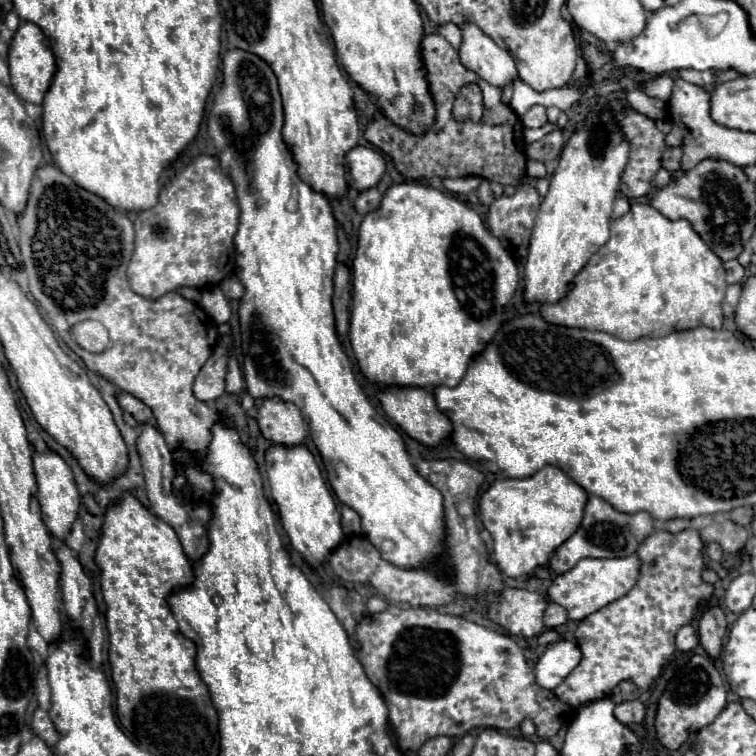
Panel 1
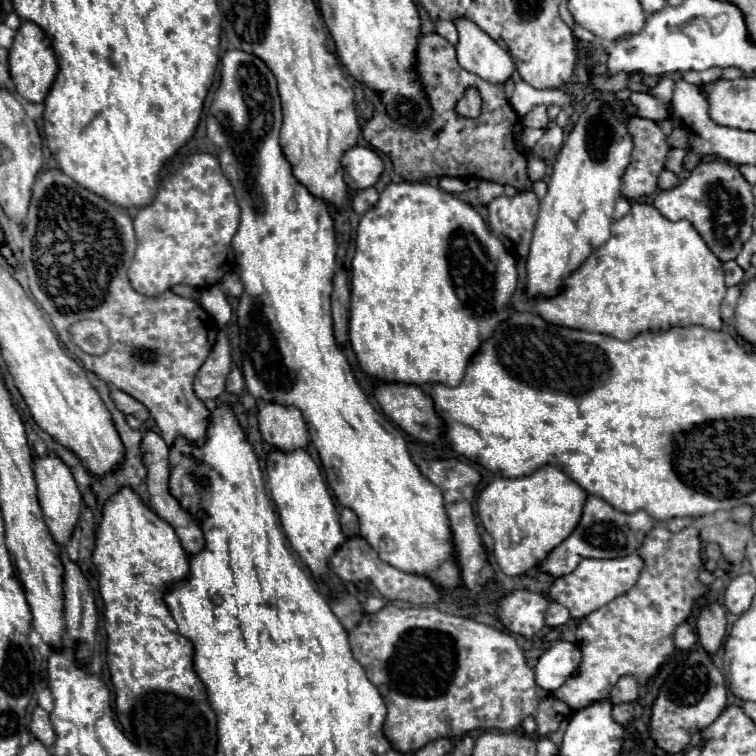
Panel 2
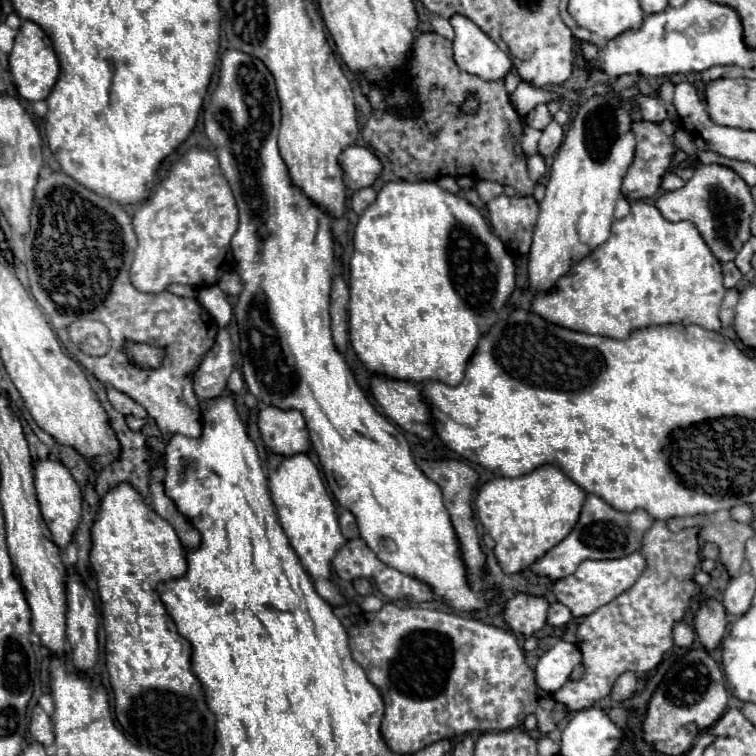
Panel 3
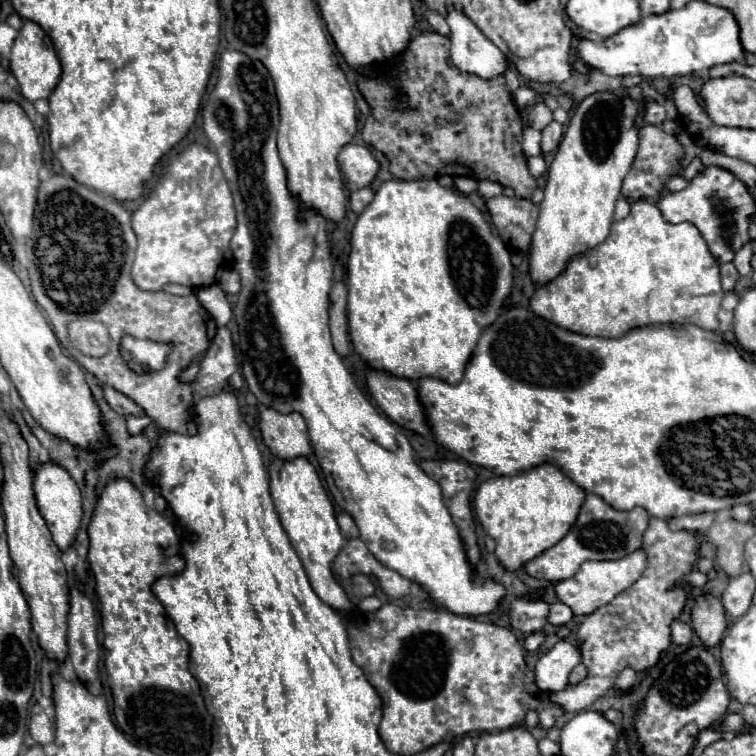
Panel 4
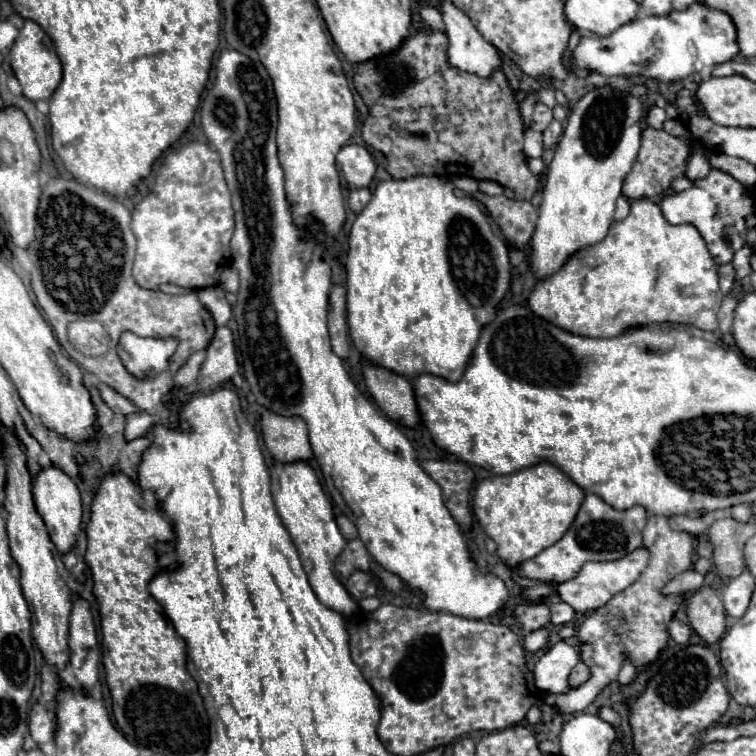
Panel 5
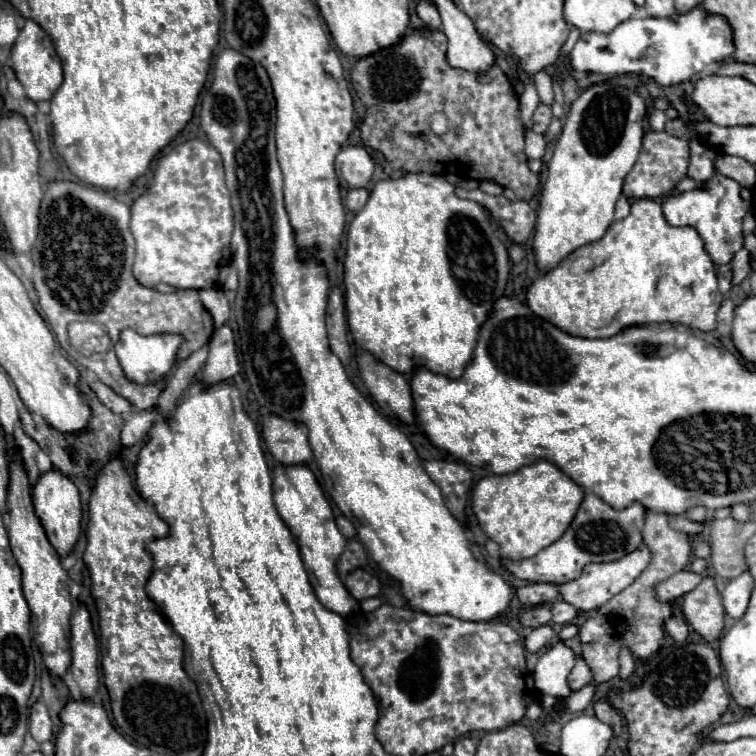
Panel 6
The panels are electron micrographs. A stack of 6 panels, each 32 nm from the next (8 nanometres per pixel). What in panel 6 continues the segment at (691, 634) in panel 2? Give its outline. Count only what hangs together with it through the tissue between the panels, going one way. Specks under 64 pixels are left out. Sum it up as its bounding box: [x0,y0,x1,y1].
[666,618,688,642]

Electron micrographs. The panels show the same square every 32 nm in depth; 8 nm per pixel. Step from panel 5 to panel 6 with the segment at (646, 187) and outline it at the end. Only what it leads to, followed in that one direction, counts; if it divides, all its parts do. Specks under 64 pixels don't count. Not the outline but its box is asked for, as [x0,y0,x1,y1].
[622,130,690,200]

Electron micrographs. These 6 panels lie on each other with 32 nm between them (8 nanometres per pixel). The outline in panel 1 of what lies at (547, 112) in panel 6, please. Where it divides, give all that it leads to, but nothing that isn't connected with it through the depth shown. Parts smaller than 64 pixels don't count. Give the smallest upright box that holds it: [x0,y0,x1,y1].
[520,106,548,128]

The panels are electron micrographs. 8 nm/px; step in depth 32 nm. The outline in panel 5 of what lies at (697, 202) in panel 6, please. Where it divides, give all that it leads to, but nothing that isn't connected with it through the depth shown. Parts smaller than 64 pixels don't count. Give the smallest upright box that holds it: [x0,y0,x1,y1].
[660,168,754,264]

